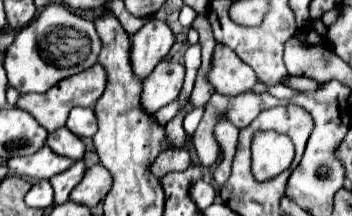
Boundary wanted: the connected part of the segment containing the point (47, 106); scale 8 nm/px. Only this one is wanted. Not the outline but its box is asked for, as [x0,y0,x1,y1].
[18,64,106,132]

